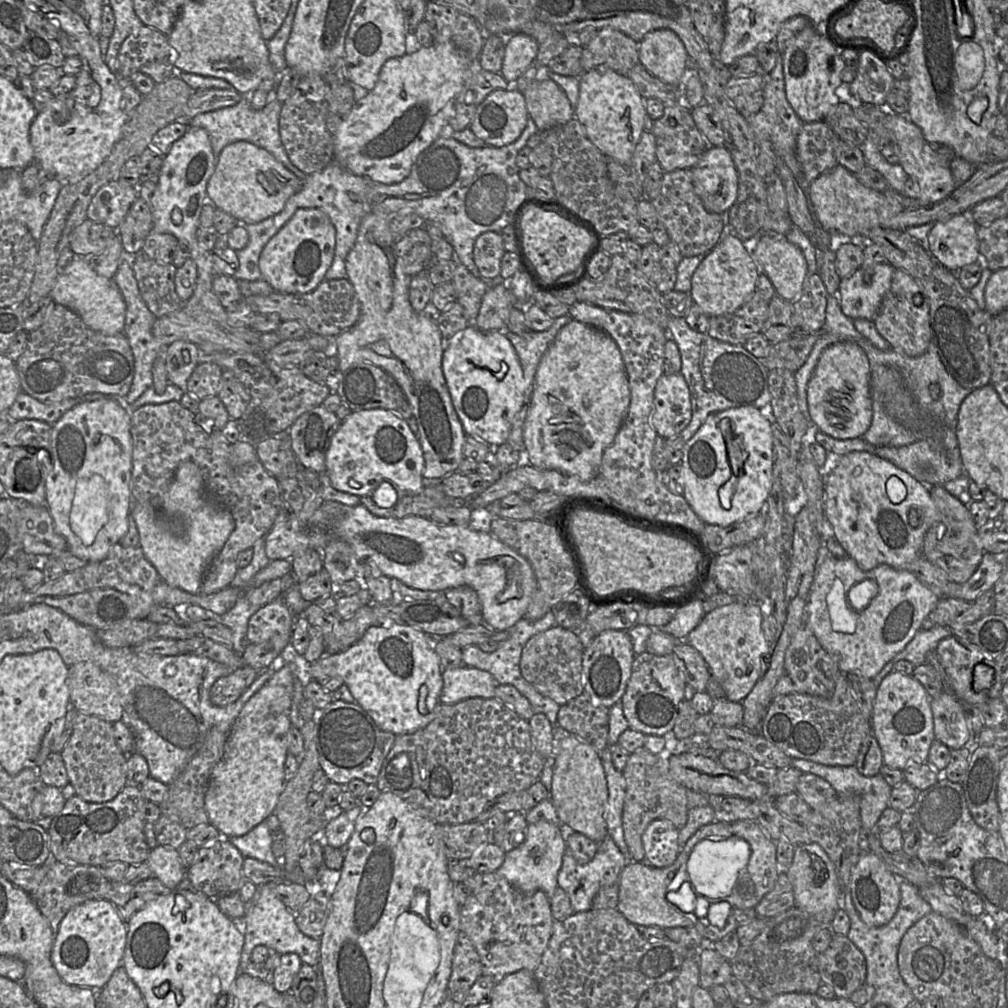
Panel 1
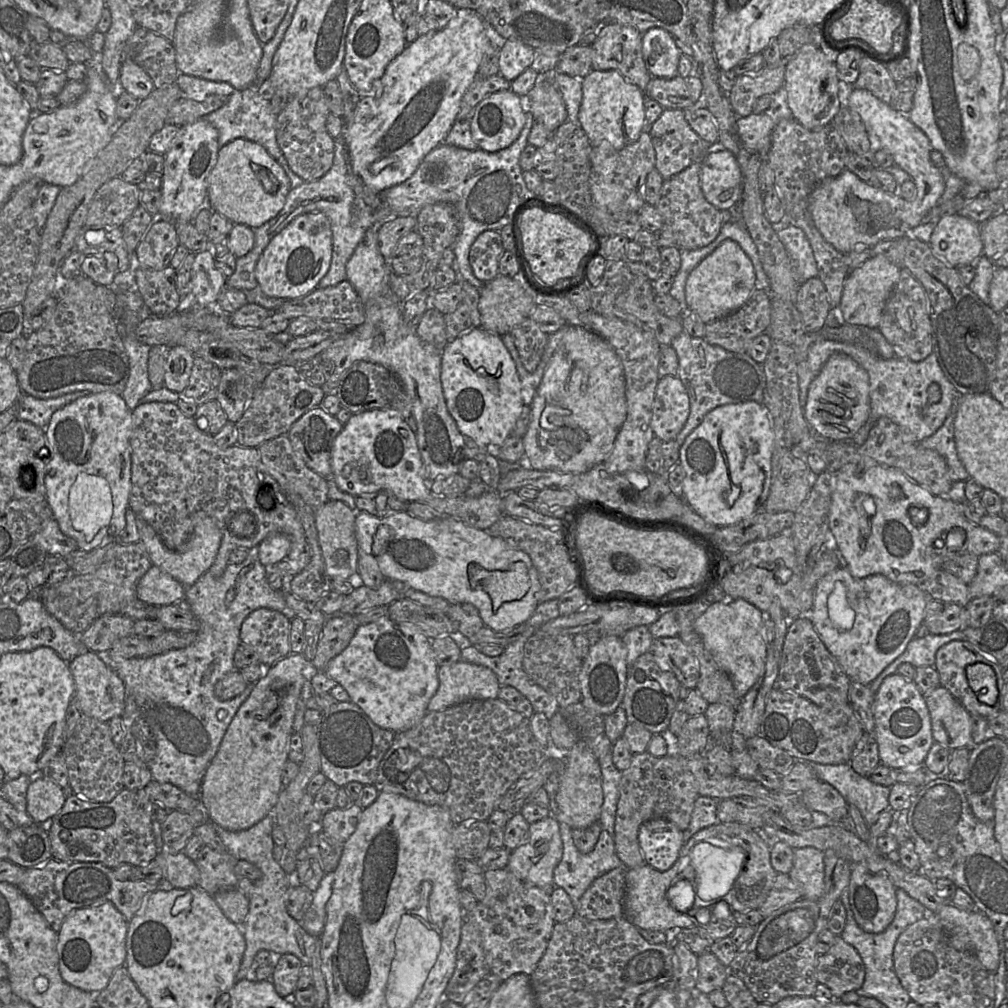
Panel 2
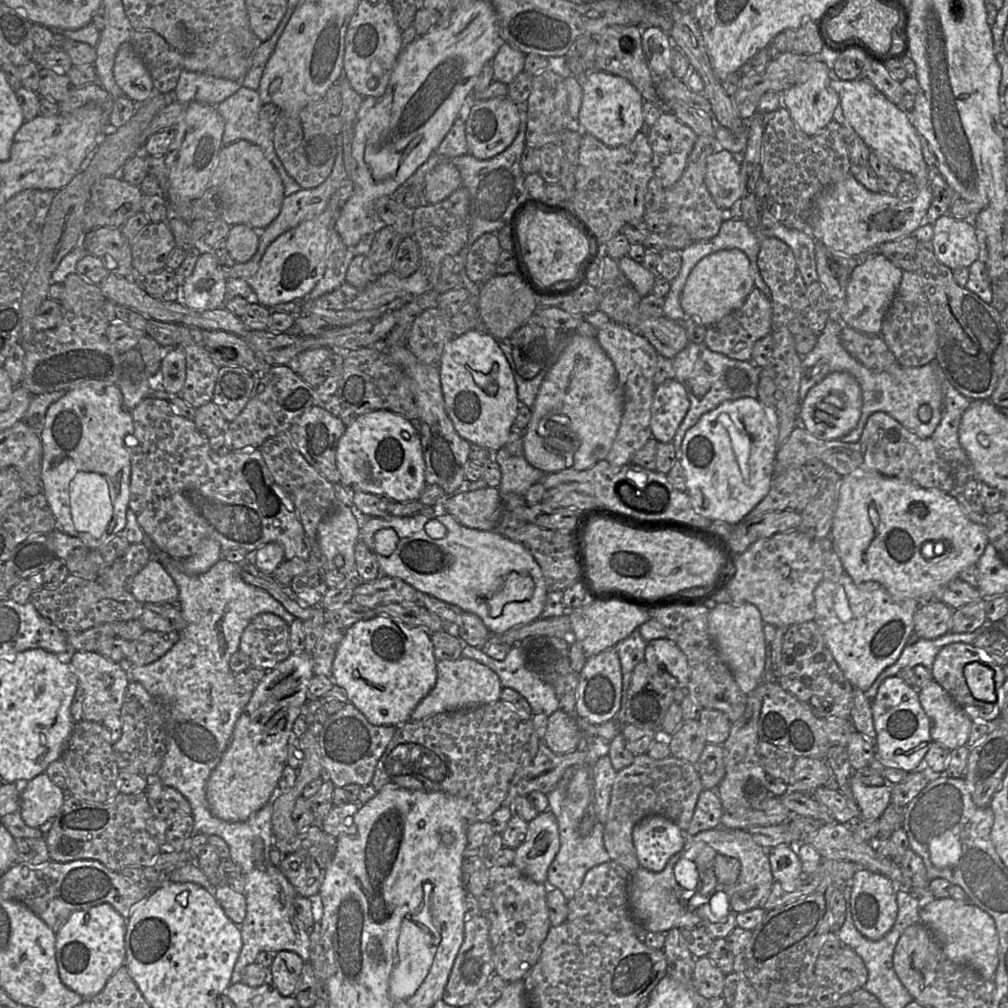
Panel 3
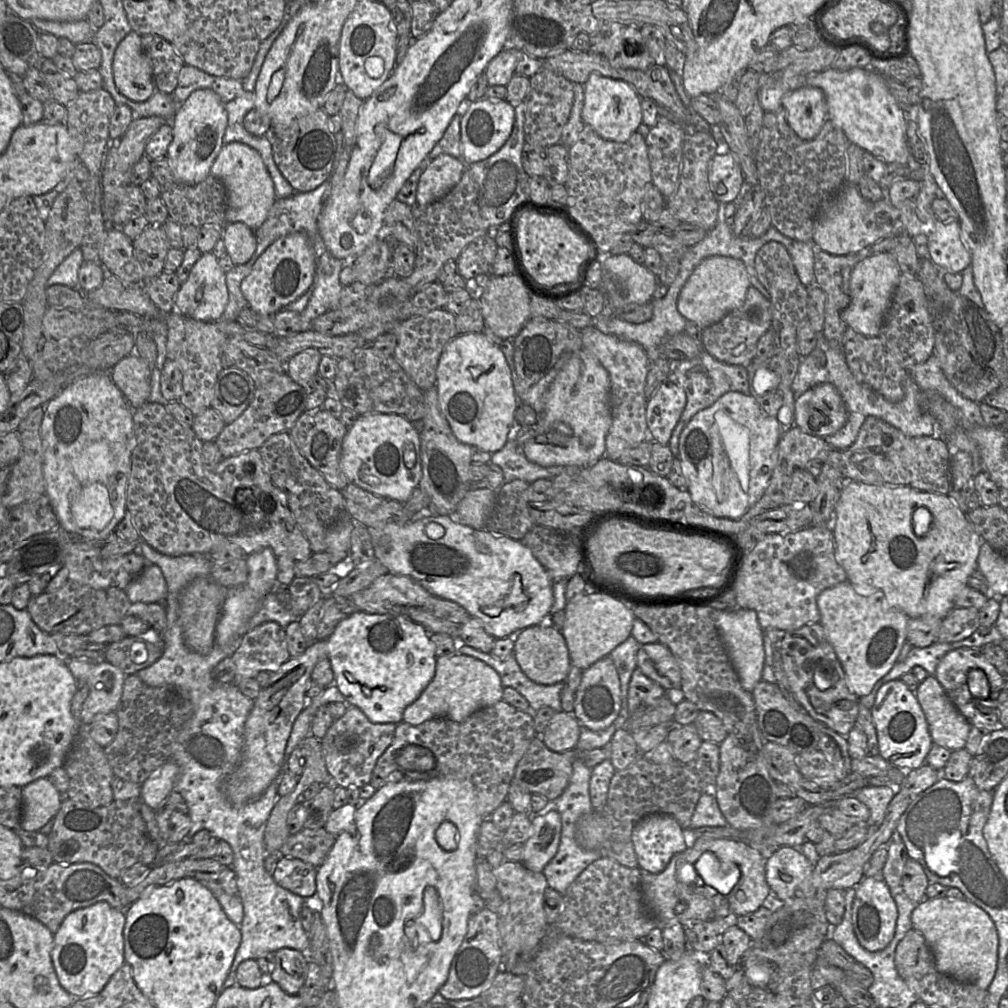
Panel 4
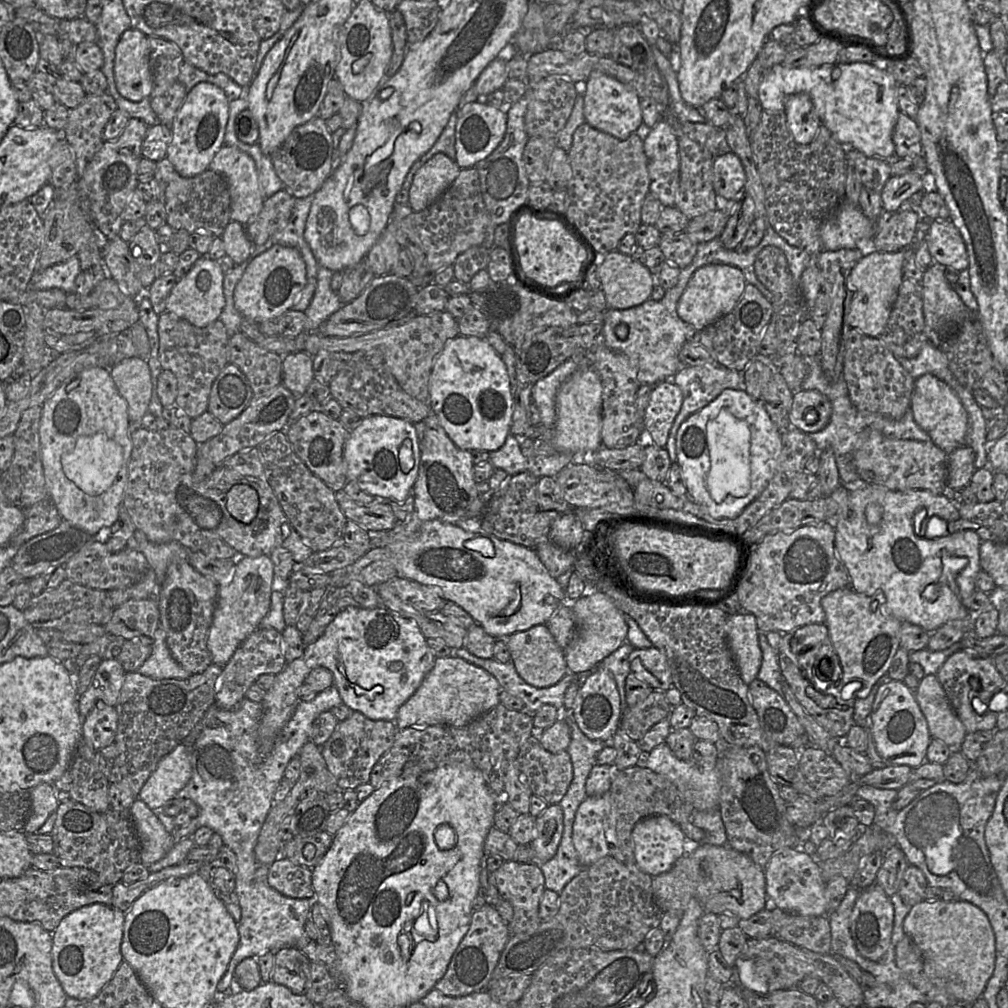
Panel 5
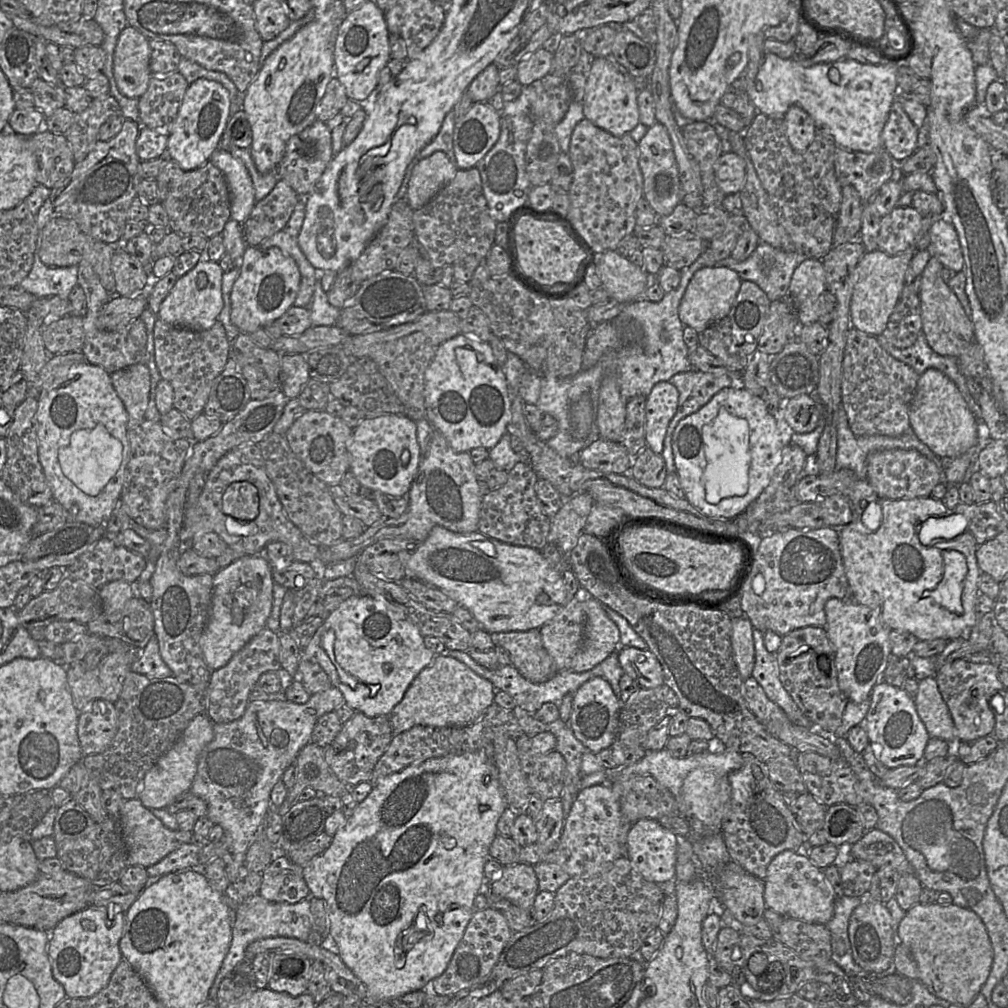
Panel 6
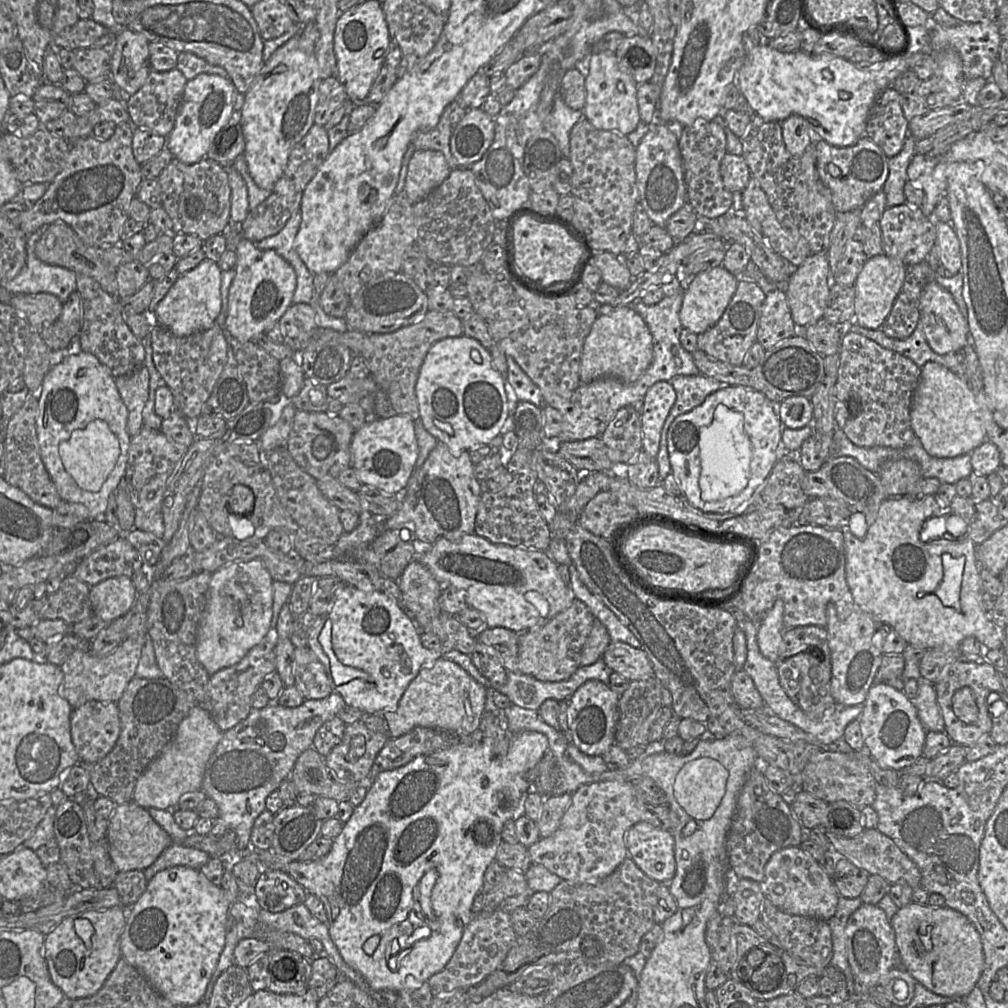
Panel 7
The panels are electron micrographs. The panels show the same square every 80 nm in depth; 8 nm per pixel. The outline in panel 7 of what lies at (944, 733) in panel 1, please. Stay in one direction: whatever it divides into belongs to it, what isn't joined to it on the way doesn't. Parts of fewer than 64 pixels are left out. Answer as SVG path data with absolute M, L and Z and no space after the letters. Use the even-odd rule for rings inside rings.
M923 678L918 681L918 694L914 700L910 700L916 707L918 717L927 731L945 731L944 719L937 703L937 694L934 683Z

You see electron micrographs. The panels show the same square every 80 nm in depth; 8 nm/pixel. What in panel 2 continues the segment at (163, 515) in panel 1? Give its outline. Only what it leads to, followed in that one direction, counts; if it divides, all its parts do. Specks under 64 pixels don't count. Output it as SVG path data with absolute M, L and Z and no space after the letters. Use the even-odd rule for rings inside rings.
M136 517L136 523L140 535L139 542L144 545L152 564L168 573L184 587L191 586L200 578L201 575L208 571L216 558L221 544L221 531L211 518L204 518L197 522L192 536L186 544L186 550L183 552L169 550L163 544L154 528L142 518Z

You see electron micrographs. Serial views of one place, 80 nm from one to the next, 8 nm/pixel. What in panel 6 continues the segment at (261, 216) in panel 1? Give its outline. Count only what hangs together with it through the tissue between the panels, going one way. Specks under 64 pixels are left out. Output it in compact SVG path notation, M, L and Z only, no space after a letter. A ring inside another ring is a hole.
M217 148L210 162L225 176L230 191L230 218L243 223L256 204L251 176L244 163L230 152Z

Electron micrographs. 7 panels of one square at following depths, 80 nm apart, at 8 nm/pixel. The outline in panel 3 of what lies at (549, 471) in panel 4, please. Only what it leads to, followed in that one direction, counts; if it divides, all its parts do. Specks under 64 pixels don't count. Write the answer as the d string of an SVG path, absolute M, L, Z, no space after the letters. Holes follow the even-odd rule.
M505 447L497 451L496 460L501 468L499 490L502 495L523 495L533 484L540 482L546 473L533 467L524 455L511 455Z

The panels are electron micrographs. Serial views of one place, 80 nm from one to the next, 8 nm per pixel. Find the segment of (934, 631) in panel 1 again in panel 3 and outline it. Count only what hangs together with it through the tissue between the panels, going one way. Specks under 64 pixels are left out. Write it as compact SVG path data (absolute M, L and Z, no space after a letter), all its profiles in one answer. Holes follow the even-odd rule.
M986 620L979 628L970 633L948 632L935 639L920 638L914 644L906 645L898 660L881 672L870 688L864 692L865 696L872 701L881 683L887 677L897 675L903 668L913 668L916 665L923 665L928 669L932 669L935 657L942 647L955 642L973 644L975 639L991 625L997 626L1006 633L1006 627L1001 620L995 622Z

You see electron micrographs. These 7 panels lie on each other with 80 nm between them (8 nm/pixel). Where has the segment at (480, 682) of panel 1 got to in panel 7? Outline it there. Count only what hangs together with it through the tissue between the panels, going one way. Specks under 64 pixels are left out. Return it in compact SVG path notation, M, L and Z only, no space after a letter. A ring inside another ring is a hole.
M439 658L423 667L410 682L394 709L382 713L391 739L415 727L424 727L468 735L479 729L487 688L473 679L458 664Z

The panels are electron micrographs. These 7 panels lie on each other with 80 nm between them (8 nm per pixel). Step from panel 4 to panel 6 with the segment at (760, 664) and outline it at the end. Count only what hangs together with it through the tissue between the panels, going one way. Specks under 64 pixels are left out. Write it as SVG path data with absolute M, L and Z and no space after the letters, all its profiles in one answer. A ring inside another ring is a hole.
M746 616L732 619L731 646L733 659L743 679L752 676L755 664L754 626Z

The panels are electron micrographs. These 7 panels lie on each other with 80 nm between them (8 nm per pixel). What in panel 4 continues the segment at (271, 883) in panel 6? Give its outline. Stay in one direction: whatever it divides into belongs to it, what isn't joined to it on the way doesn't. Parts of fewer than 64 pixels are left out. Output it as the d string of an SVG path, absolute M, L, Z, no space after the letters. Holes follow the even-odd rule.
M282 857L272 877L282 888L309 898L316 893L317 868L297 858Z

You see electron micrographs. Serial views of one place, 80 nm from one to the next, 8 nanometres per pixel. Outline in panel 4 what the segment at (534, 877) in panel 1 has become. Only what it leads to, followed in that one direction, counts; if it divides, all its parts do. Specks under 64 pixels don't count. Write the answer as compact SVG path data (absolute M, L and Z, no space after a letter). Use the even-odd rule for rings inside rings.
M554 808L532 816L532 830L523 844L525 867L533 872L543 872L558 850L561 837L561 816Z

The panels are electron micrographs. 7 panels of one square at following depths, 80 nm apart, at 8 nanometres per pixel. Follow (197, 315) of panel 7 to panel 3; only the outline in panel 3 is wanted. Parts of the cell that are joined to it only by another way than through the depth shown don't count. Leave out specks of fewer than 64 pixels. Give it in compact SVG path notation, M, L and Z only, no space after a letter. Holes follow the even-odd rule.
M204 248L191 275L186 278L182 287L178 287L178 298L192 310L218 309L226 303L226 280L227 275L218 269L211 248Z

